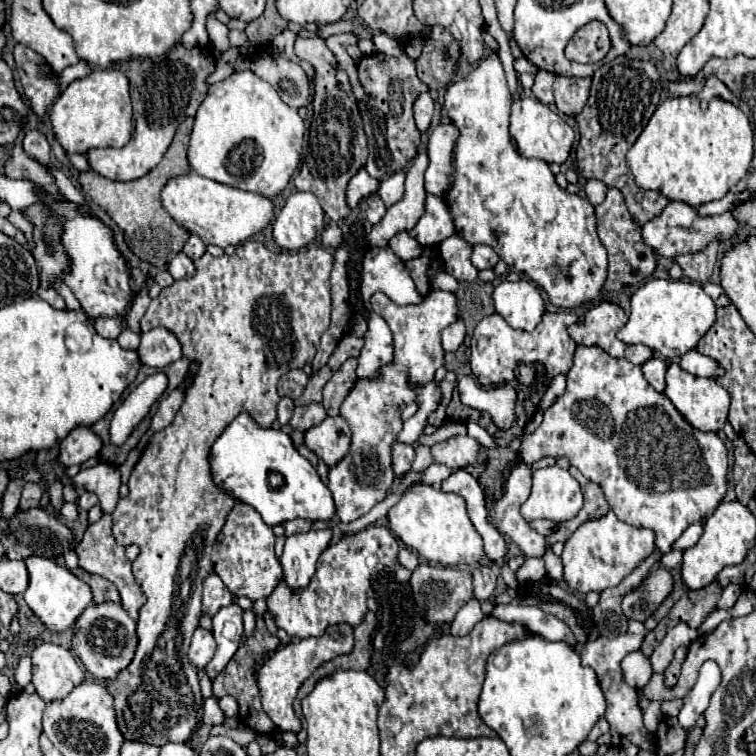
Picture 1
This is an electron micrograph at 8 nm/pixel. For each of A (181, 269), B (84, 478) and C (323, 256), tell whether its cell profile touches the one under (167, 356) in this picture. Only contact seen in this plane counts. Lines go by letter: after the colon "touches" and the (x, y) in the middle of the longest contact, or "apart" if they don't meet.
A: apart
B: apart
C: touches (171, 332)

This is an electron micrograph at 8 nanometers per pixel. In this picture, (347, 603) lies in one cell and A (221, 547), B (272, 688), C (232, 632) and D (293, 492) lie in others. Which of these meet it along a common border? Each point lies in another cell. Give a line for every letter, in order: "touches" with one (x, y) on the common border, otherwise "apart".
A: touches (274, 588)
B: touches (325, 631)
C: apart
D: apart

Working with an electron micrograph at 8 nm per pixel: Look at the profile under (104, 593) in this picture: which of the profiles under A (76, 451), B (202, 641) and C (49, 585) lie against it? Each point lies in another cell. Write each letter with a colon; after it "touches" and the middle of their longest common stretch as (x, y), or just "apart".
A: apart
B: apart
C: touches (86, 583)

